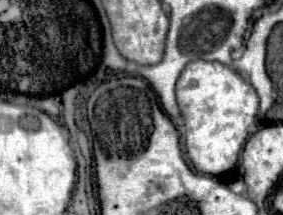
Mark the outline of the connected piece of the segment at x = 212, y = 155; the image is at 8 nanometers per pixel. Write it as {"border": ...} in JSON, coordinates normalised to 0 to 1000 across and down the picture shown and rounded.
{"border":[[[682,279],[625,372],[625,484],[654,577],[661,735],[689,791],[753,819],[823,791],[915,502],[915,447],[894,400],[774,288]]]}

